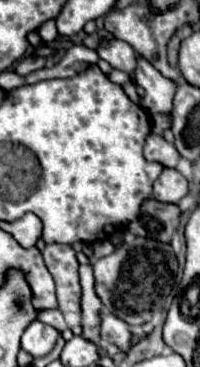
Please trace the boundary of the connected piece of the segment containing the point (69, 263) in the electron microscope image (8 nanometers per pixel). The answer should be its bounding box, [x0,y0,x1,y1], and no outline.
[43,244,79,314]

